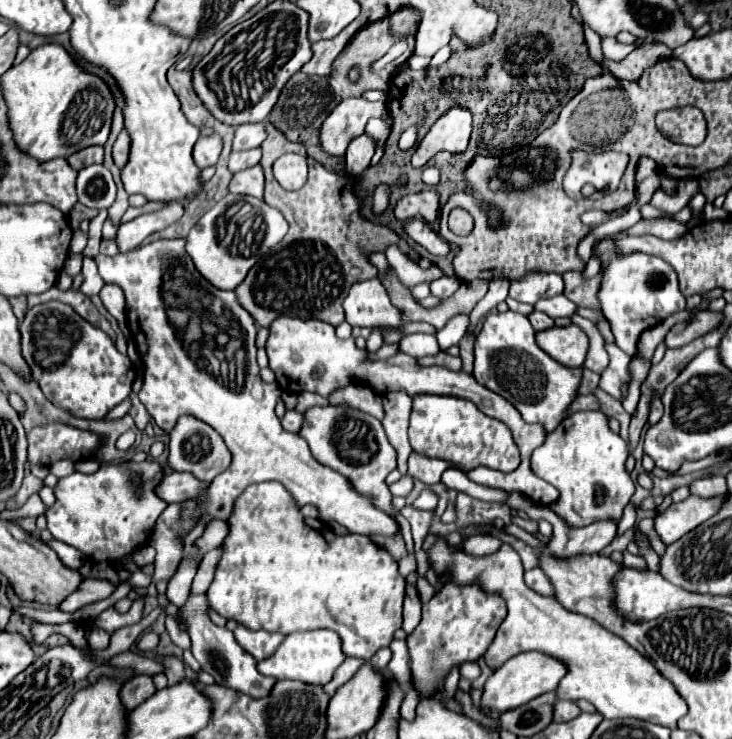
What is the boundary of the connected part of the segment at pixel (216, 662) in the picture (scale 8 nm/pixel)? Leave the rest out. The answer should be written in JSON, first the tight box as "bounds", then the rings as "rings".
{"bounds":[179,594,275,698],"rings":[[[189,594],[187,602],[179,608],[179,620],[185,624],[185,632],[191,638],[191,652],[195,660],[201,664],[201,670],[215,678],[215,684],[239,690],[243,694],[251,694],[255,698],[263,698],[271,692],[275,678],[267,678],[257,672],[257,660],[251,654],[243,652],[243,648],[235,642],[233,634],[227,628],[219,628],[209,618],[209,602],[205,594]]]}

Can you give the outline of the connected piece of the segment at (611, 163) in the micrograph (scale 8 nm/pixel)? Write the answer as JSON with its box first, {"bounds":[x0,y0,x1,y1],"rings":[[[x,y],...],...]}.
{"bounds":[563,150,629,200],"rings":[[[579,150],[573,154],[573,162],[565,174],[563,188],[575,200],[583,198],[581,188],[585,184],[595,186],[599,192],[601,190],[611,192],[621,182],[621,176],[623,176],[627,164],[629,164],[627,154],[619,154],[619,152],[585,154]]]}

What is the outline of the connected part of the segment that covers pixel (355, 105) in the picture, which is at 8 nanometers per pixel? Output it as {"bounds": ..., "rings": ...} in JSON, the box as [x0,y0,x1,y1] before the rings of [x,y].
{"bounds":[321,98,383,156],"rings":[[[349,98],[343,100],[327,118],[321,144],[323,150],[331,156],[343,156],[349,140],[361,136],[365,132],[365,124],[371,116],[381,118],[383,102],[369,102],[365,98]]]}

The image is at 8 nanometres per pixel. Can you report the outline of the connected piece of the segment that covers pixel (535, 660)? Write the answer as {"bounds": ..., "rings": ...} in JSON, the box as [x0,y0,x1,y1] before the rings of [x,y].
{"bounds":[483,652,567,712],"rings":[[[521,652],[513,658],[509,658],[501,668],[495,670],[495,674],[487,680],[485,684],[485,694],[483,694],[483,704],[489,708],[497,708],[499,712],[517,708],[521,704],[527,704],[529,700],[557,690],[561,678],[567,674],[567,666],[543,652]]]}

